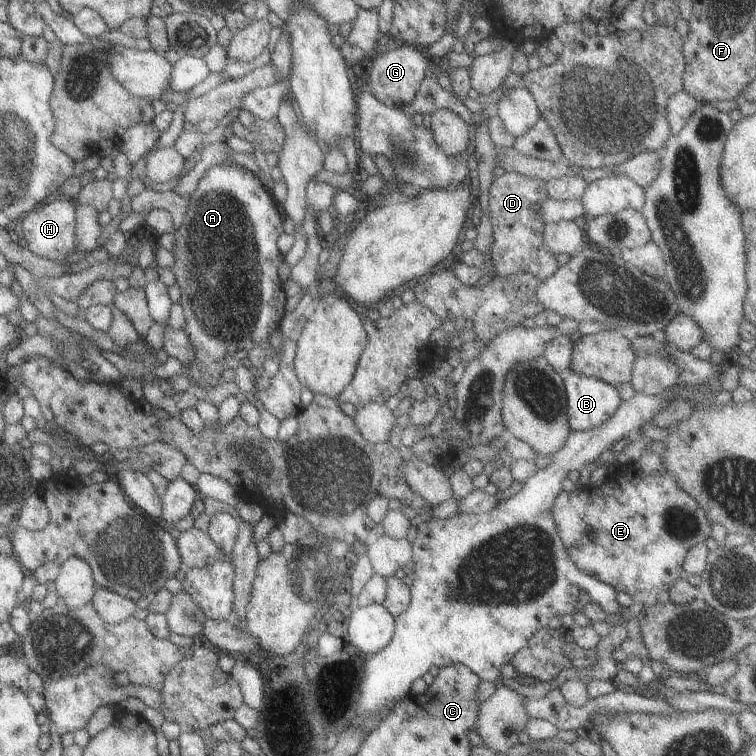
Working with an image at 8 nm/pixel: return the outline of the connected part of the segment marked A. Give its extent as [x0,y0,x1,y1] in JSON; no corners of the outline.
[170,164,302,420]

